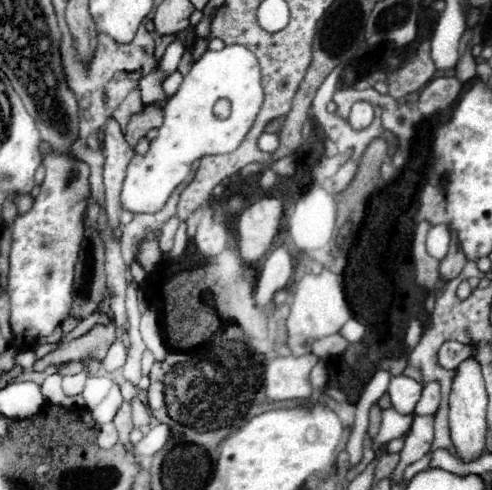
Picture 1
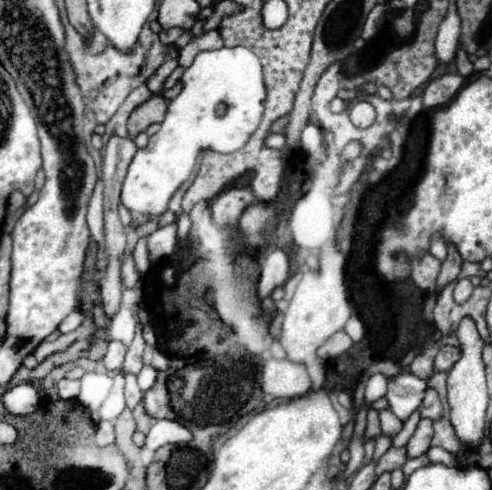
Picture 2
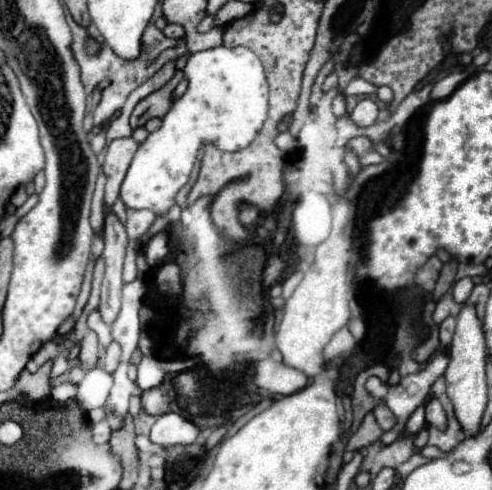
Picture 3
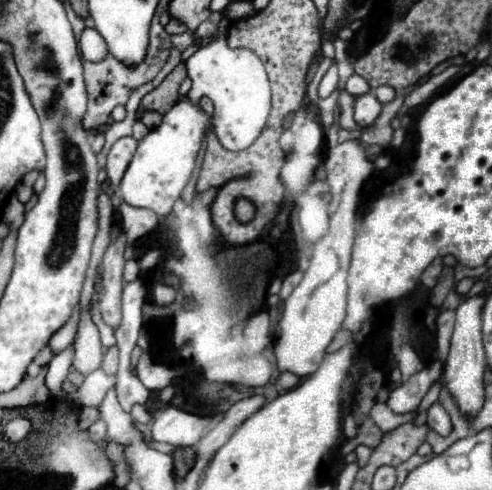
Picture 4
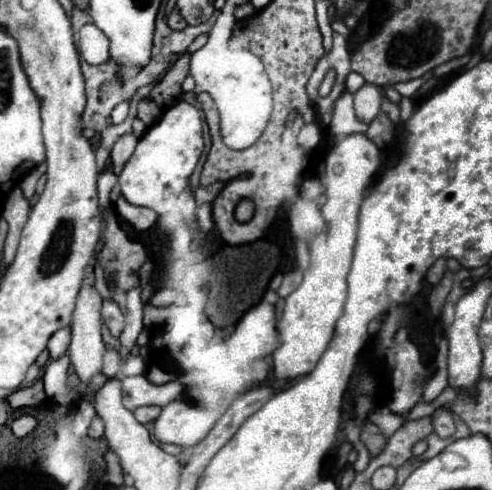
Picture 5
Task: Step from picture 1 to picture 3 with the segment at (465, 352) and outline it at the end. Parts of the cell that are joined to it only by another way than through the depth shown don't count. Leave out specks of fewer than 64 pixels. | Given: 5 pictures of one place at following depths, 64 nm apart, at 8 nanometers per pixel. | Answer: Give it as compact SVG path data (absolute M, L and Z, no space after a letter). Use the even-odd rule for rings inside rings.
M438 352L426 370L422 372L414 372L414 374L408 374L404 378L400 378L398 384L394 386L388 386L388 394L386 394L386 406L394 413L394 416L398 418L398 424L384 432L380 442L384 446L392 444L400 432L404 430L404 422L406 418L420 406L424 404L426 396L430 394L430 386L434 384L434 380L438 376L444 374L444 368L448 366L448 352Z

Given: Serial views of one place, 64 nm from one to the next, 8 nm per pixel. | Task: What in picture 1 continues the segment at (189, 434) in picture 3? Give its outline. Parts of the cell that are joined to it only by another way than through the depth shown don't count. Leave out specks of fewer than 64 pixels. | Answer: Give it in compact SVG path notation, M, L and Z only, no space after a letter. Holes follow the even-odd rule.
M164 424L154 426L140 442L136 442L136 444L132 446L134 462L140 464L146 454L156 454L156 452L166 444L166 438L170 438L170 436L174 436L174 434L172 434Z

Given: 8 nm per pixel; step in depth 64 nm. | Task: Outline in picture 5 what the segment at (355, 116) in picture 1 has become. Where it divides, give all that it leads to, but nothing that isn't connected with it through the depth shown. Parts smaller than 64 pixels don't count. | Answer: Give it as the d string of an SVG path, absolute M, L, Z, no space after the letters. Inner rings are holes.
M364 84L354 94L354 110L356 110L356 118L360 122L370 124L380 114L380 104L382 104L380 90L372 84Z

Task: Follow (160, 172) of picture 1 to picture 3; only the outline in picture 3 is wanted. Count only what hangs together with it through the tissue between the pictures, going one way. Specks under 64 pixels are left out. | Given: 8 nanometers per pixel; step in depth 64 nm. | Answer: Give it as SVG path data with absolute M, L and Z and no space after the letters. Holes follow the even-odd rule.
M223 42L218 48L210 48L204 52L196 52L188 58L186 68L184 68L184 76L188 80L188 90L184 92L184 96L180 96L178 100L172 102L168 114L162 120L162 126L152 132L146 142L142 142L136 150L136 156L128 168L128 174L122 182L122 190L120 190L120 200L126 204L126 208L130 210L152 210L154 214L166 214L172 204L174 204L174 196L178 194L178 190L188 182L190 172L196 164L198 158L198 150L204 144L214 144L220 150L228 150L228 152L236 152L246 148L256 132L262 128L264 120L268 118L270 90L266 76L264 76L264 68L260 58L248 50L246 46L232 46L226 48Z

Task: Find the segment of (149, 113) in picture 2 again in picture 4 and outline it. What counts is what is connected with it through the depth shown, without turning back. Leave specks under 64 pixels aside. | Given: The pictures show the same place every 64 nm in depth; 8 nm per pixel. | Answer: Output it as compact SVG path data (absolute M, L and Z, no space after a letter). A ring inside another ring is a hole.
M178 64L178 66L166 76L166 80L164 80L158 88L154 88L150 94L146 94L146 96L142 98L140 108L138 108L138 112L136 112L136 118L140 120L144 112L160 112L160 114L168 112L168 110L176 104L176 100L180 98L180 96L178 96L178 86L180 86L180 82L182 82L184 78L186 78L186 66L184 66L184 64Z

